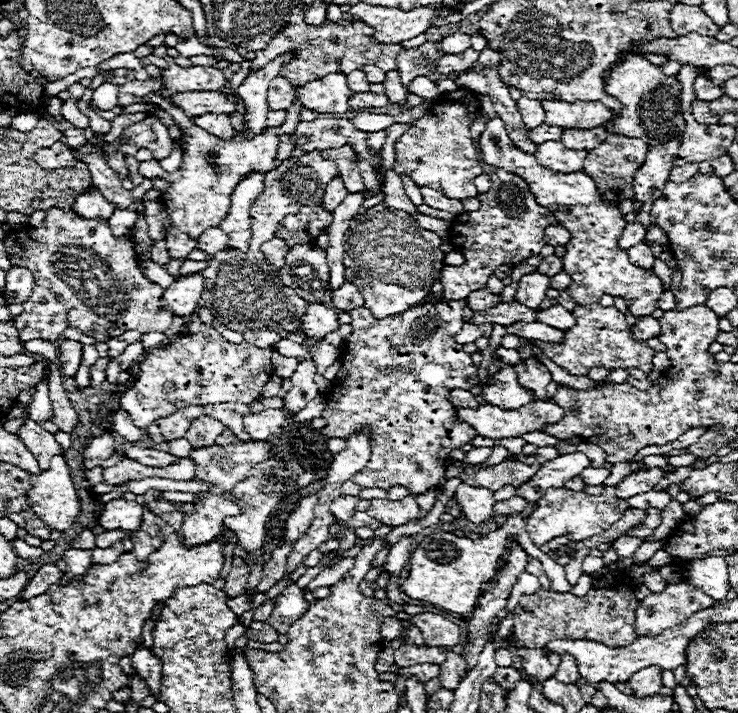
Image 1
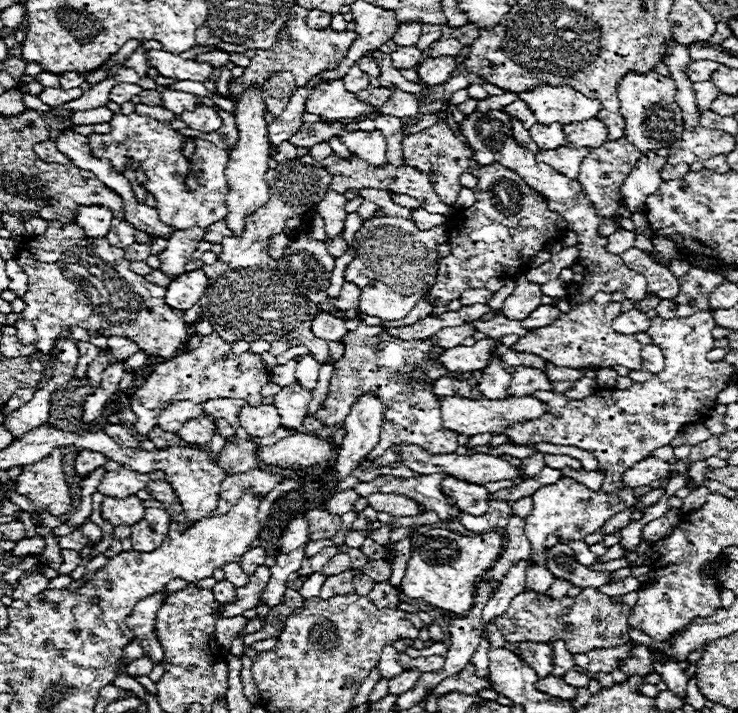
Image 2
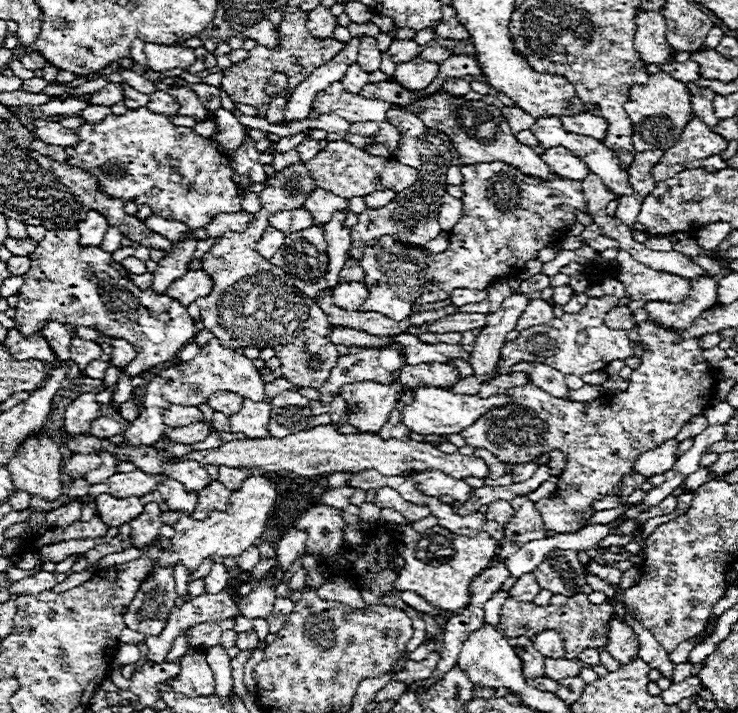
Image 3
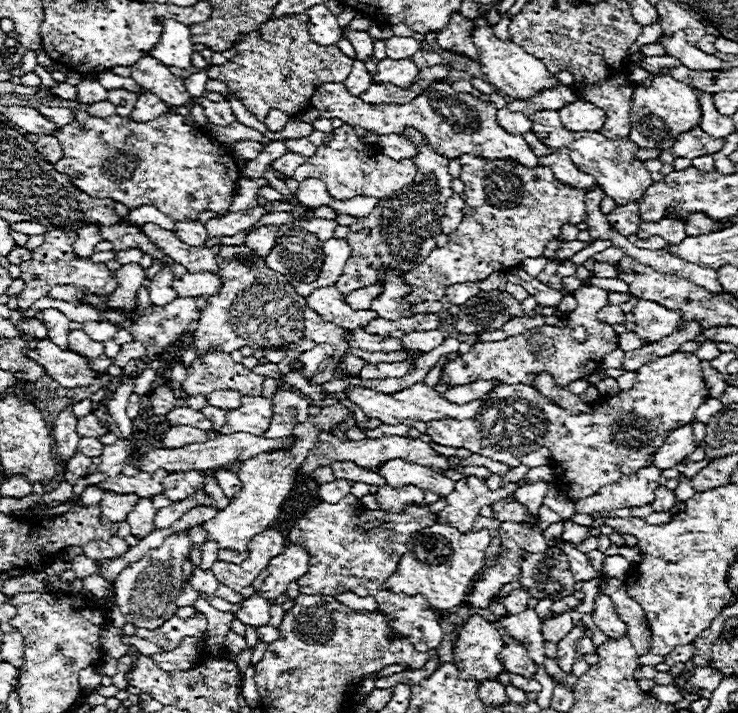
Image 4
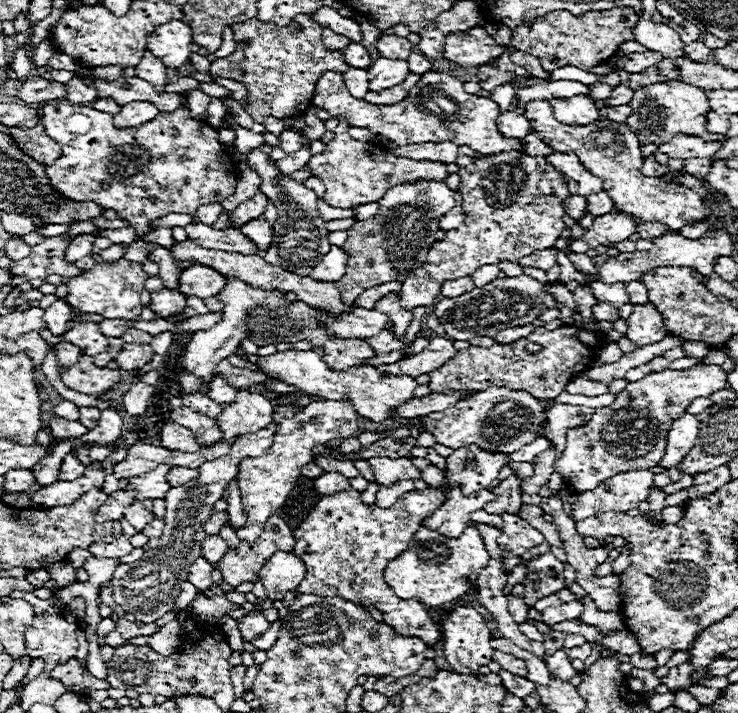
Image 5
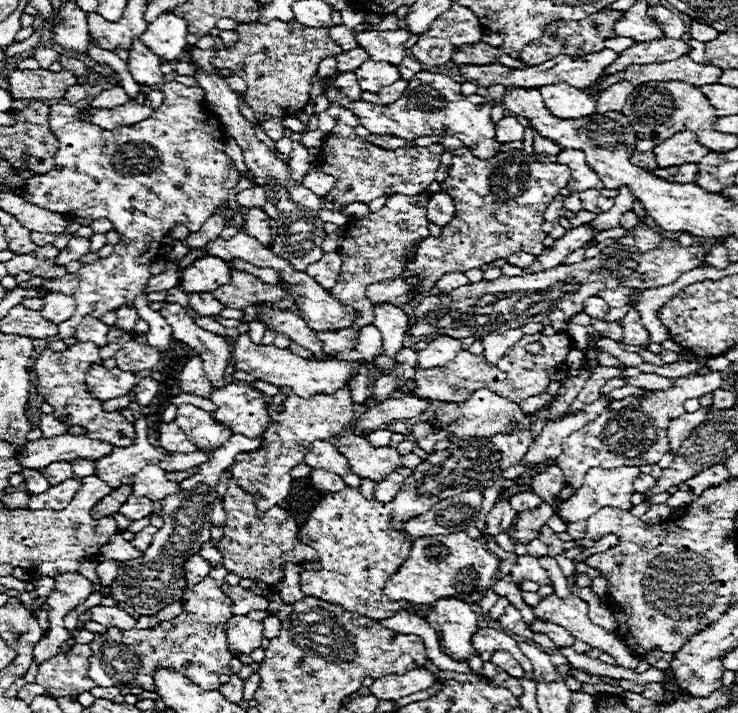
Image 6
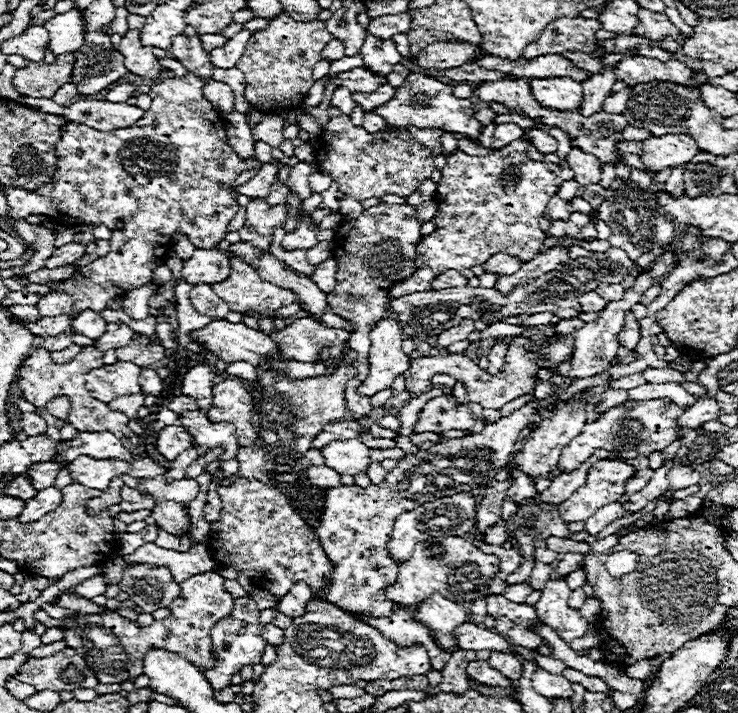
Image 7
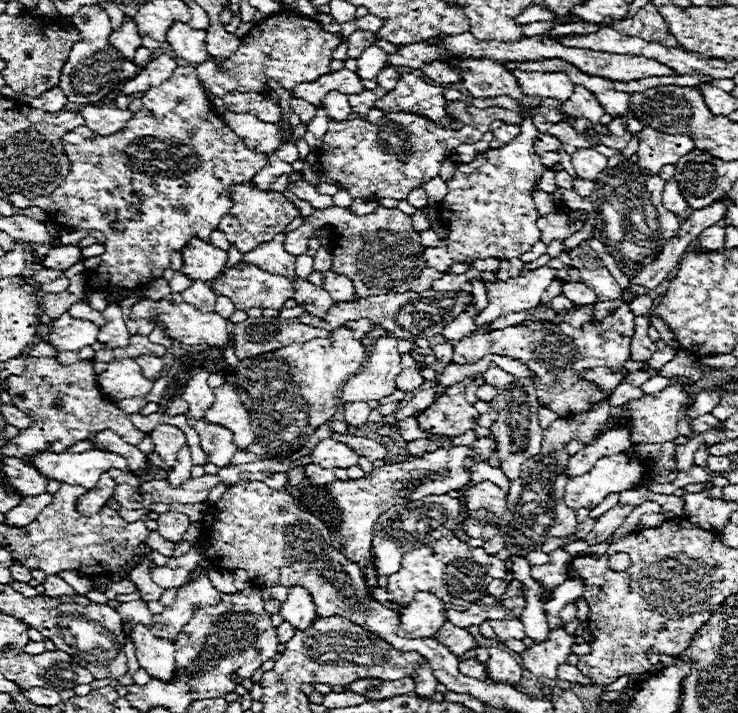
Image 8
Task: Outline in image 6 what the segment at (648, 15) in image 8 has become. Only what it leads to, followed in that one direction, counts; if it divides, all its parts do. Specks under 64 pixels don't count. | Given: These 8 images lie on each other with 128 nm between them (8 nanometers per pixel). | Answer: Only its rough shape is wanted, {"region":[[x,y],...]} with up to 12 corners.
{"region":[[650,6],[668,38],[680,40],[690,32],[688,24],[666,6]]}

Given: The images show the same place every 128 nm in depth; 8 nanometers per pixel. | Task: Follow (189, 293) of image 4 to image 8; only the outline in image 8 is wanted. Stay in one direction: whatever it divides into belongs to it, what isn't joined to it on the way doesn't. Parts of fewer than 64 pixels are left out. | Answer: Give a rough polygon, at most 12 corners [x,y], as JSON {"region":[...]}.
{"region":[[202,240],[184,250],[182,274],[216,280],[228,254]]}

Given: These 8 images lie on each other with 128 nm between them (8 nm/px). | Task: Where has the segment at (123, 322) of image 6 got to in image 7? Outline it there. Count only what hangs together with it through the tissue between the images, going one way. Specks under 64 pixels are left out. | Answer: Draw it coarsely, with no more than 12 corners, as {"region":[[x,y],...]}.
{"region":[[144,284],[122,298],[122,310],[132,320],[148,318],[148,300],[158,284]]}

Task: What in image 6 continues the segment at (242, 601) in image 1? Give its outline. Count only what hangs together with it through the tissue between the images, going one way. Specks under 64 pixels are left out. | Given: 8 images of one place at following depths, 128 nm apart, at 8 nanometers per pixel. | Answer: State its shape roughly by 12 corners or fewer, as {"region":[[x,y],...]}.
{"region":[[200,554],[186,562],[188,588],[200,584],[210,566]]}

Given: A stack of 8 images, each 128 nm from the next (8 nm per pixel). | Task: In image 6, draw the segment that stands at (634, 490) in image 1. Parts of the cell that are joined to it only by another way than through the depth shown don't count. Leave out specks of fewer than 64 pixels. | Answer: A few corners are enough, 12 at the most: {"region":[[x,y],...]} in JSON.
{"region":[[708,410],[686,412],[668,426],[670,452],[706,420]]}

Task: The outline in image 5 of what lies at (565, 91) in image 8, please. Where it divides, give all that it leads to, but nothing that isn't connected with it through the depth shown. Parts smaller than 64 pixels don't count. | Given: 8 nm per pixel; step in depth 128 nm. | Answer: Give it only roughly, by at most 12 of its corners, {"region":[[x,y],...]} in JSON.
{"region":[[590,96],[552,100],[554,116],[568,126],[600,118]]}

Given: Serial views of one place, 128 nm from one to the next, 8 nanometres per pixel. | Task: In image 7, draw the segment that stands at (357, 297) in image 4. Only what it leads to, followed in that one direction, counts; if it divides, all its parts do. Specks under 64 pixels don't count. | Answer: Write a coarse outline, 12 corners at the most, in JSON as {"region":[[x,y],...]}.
{"region":[[418,268],[406,280],[392,284],[388,298],[430,290],[436,274]]}

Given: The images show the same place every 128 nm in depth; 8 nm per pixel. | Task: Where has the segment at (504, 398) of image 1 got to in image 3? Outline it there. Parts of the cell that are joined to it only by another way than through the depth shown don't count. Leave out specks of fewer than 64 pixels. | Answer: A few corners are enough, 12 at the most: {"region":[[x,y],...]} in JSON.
{"region":[[512,294],[488,314],[472,350],[474,376],[496,378],[506,334],[528,296]]}

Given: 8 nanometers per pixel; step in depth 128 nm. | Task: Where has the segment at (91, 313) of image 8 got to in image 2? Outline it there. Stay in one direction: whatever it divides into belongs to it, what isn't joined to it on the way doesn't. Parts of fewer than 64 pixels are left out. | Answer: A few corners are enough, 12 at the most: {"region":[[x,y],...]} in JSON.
{"region":[[76,342],[80,360],[76,378],[86,378],[86,368],[98,356],[100,348],[90,342]]}

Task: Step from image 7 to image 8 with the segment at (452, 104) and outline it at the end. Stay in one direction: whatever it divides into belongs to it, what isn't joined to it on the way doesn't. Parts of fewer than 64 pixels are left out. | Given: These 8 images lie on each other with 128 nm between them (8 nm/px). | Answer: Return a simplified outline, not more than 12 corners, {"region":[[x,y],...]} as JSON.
{"region":[[404,74],[374,104],[384,112],[410,112],[458,130],[446,112],[442,86]]}

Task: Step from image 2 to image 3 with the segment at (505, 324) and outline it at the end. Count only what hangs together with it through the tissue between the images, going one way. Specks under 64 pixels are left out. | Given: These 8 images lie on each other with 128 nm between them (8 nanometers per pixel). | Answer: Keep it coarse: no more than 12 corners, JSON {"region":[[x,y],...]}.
{"region":[[458,312],[442,322],[406,330],[424,332],[466,332],[482,330],[486,314]]}

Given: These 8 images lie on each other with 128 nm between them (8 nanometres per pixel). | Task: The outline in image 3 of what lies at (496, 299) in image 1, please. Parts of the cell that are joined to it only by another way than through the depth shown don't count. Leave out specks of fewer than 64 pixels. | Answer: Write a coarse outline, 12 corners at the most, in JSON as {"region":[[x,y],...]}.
{"region":[[454,290],[452,304],[476,304],[488,298],[486,290]]}

